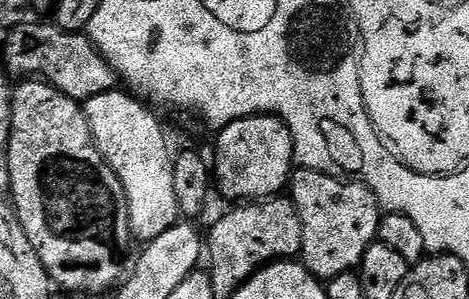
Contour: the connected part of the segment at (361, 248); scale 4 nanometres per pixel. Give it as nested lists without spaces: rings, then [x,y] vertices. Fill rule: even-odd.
[[[300,167],[292,173],[290,198],[302,221],[304,268],[321,281],[356,271],[366,249],[377,242],[380,233],[382,208],[372,190],[363,183],[335,179],[321,171]]]

